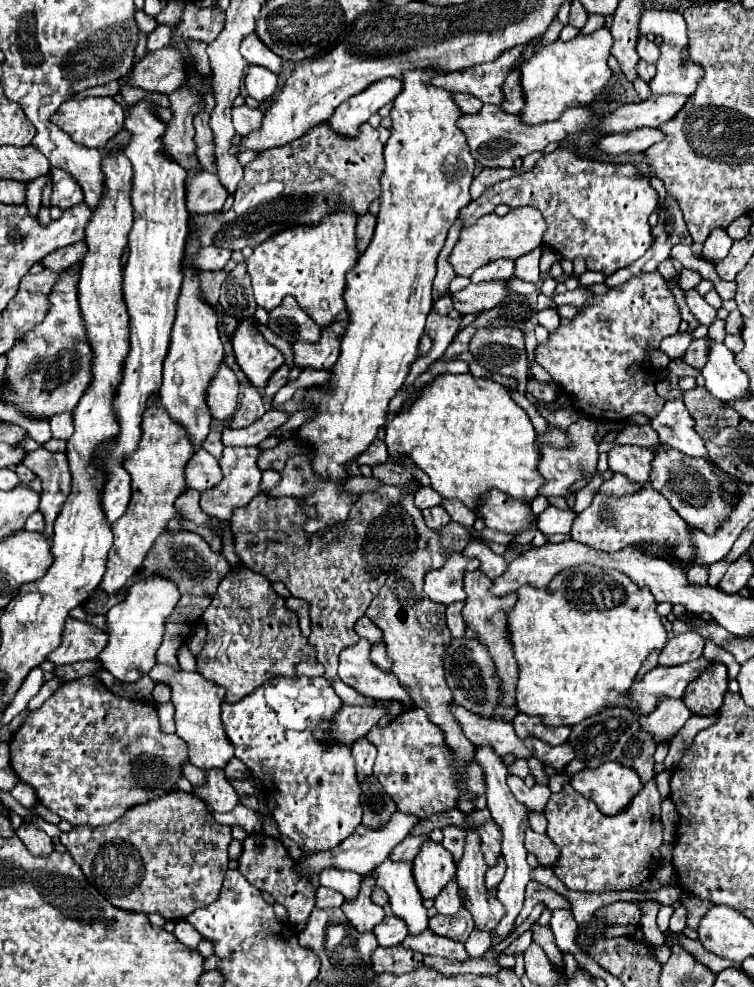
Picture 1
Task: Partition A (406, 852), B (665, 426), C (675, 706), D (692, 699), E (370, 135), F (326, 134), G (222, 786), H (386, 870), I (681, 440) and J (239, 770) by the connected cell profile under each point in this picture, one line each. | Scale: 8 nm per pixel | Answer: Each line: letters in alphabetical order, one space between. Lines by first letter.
A
B I
C
D
E F
G
H
J

